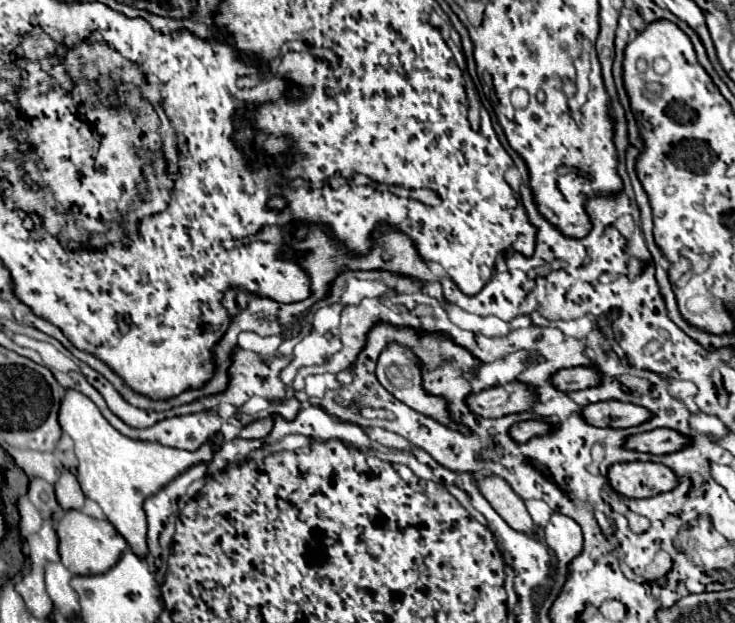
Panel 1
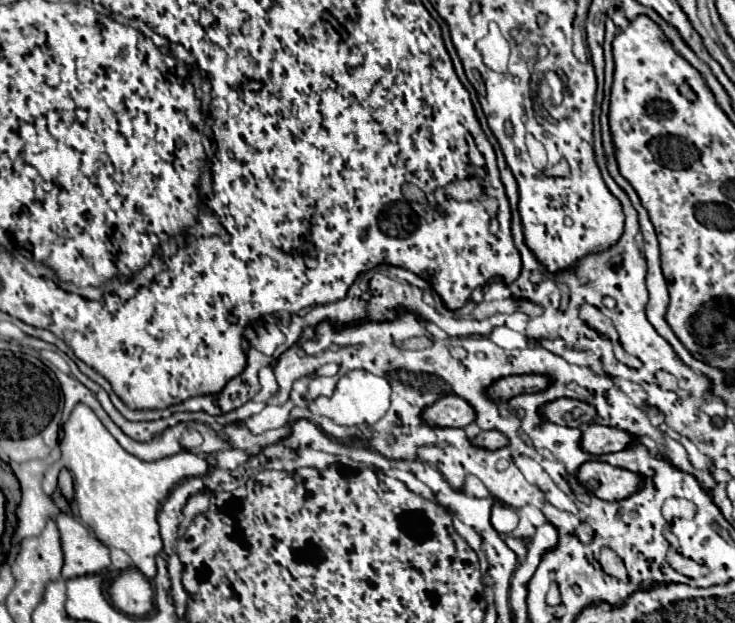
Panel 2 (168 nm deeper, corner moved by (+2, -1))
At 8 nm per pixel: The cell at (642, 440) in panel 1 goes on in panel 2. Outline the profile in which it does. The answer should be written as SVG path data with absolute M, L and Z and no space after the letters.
M587 424L583 428L581 446L585 452L601 456L601 454L609 454L609 452L621 452L627 446L631 446L633 442L635 442L635 436L625 430L609 428L609 426L601 426L601 424Z

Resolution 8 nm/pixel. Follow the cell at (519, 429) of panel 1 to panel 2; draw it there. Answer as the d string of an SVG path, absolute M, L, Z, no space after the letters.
M489 430L489 432L481 432L479 436L473 438L473 444L477 446L483 446L483 448L489 448L489 450L499 450L503 446L509 444L507 436L501 434L499 430Z

